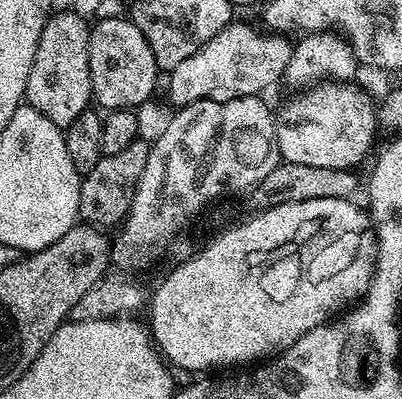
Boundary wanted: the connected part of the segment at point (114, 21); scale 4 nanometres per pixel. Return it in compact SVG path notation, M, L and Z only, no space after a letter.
M128 17L101 18L92 23L89 31L89 67L92 101L105 112L133 110L143 105L152 96L159 77L155 56L151 56L151 44L143 40L143 32L139 32Z

